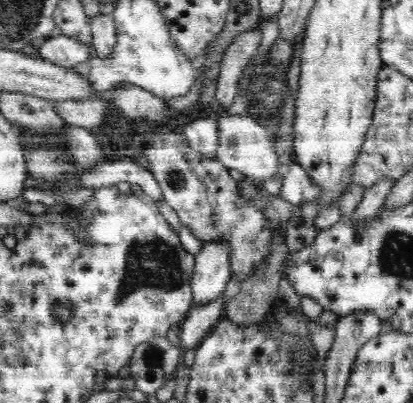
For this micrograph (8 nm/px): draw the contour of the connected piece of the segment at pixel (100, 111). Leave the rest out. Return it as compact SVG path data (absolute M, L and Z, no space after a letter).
M96 98L55 100L53 109L68 124L91 129L91 131L104 123L104 110L107 110L103 100L96 100Z

